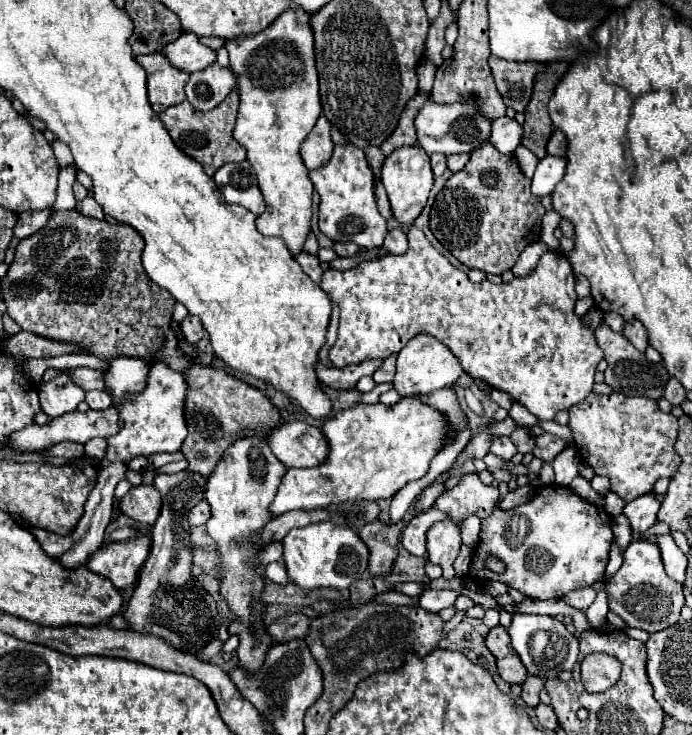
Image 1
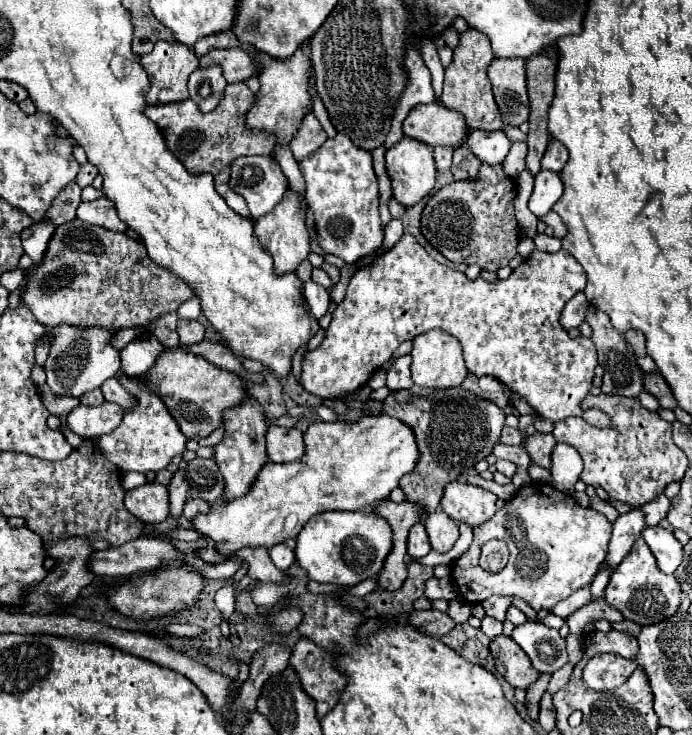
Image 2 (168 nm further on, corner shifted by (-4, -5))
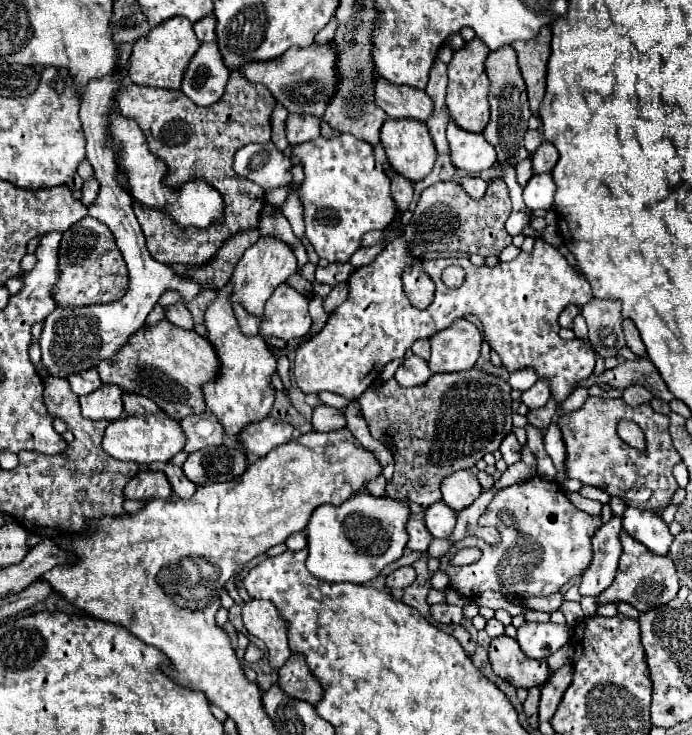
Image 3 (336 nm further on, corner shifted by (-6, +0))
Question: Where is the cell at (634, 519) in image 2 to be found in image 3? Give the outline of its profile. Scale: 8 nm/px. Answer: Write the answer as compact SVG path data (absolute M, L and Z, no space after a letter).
M612 518L608 524L596 530L592 538L594 556L590 560L590 566L584 570L580 582L582 596L598 596L602 590L606 590L606 586L612 584L618 570L618 558L622 554L622 546L618 542L620 530L620 518Z

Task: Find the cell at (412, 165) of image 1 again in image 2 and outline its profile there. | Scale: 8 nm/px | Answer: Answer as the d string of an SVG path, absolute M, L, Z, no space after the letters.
M404 137L400 143L396 143L392 149L386 151L386 171L392 181L394 199L404 207L412 207L424 197L428 197L436 185L436 167L434 167L432 149L416 139Z

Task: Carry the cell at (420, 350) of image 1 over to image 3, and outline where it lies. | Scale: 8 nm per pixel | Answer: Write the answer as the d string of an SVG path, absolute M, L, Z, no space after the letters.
M460 318L450 328L434 334L430 338L432 356L428 366L434 374L438 372L462 372L470 370L478 356L482 344L482 332L468 320Z

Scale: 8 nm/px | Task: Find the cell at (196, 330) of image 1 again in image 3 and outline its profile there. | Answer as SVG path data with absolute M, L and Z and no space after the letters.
M182 302L168 306L168 308L166 308L166 318L168 318L172 324L180 326L180 328L186 328L186 330L194 328L194 320L192 320L192 314L188 312L188 308L186 308Z

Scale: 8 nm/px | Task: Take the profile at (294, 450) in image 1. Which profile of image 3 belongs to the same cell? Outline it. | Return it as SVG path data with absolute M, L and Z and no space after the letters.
M272 416L264 418L262 422L254 422L238 434L238 442L244 446L246 452L252 452L256 456L266 456L276 446L282 446L292 440L294 428L282 420L276 420Z

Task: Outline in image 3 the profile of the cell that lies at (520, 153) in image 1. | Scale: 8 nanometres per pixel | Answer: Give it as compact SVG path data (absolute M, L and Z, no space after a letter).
M526 210L526 212L512 212L510 218L506 220L506 232L508 232L510 236L520 234L522 228L528 226L528 216L530 216L530 214L532 214L530 210Z

